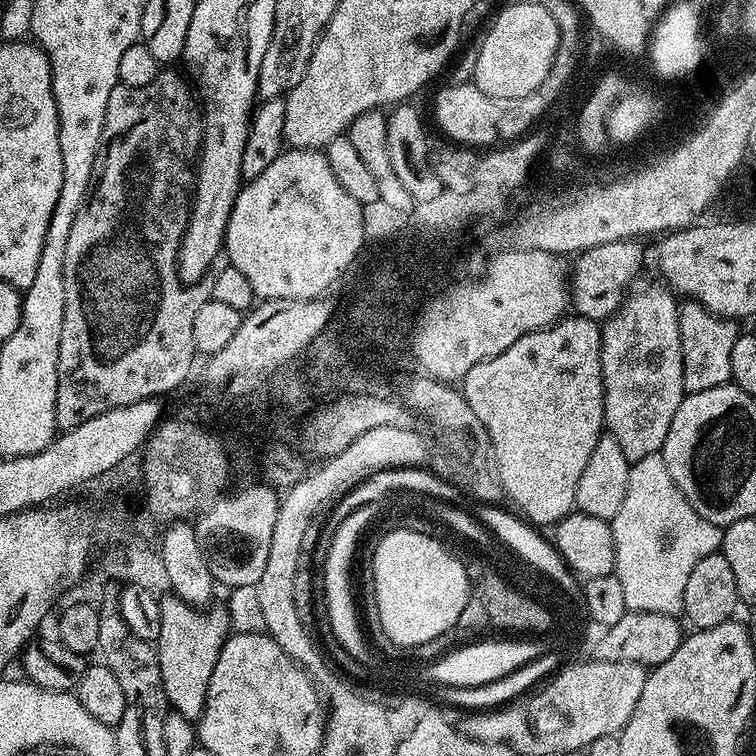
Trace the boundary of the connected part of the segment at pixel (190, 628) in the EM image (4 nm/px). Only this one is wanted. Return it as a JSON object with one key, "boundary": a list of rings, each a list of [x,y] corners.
{"boundary":[[[168,594],[160,600],[161,628],[154,647],[158,666],[162,670],[162,686],[169,709],[191,722],[199,721],[206,702],[210,674],[214,674],[214,662],[218,662],[218,654],[230,635],[227,611],[223,607],[211,608],[201,610],[178,599],[175,594]]]}

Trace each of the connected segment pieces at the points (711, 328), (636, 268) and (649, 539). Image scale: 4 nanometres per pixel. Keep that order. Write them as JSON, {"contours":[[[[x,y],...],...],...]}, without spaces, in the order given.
{"contours":[[[[698,302],[680,308],[680,341],[683,346],[684,389],[687,393],[710,389],[731,379],[730,351],[740,335],[735,319],[719,317]]],[[[632,240],[610,242],[588,248],[575,257],[576,265],[570,268],[570,304],[579,315],[603,322],[625,303],[624,291],[640,272],[638,245]]],[[[663,455],[644,456],[629,467],[626,498],[610,523],[616,551],[614,575],[622,586],[628,611],[673,617],[683,613],[686,581],[706,554],[720,551],[724,530],[690,506],[670,478]]]]}

